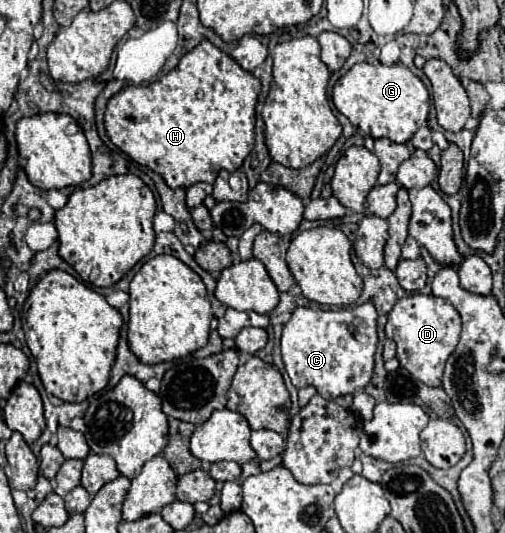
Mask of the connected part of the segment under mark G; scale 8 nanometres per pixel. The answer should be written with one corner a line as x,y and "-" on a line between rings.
356,63
336,81
332,89
332,101
354,127
366,131
374,139
386,137
392,143
410,141
418,127
426,125
430,109
428,89
402,63
394,63
390,67
382,63

